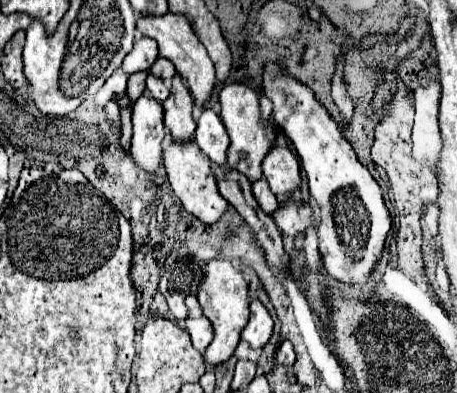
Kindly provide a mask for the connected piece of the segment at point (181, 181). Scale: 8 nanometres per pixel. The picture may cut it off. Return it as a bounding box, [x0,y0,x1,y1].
[163,142,227,224]

